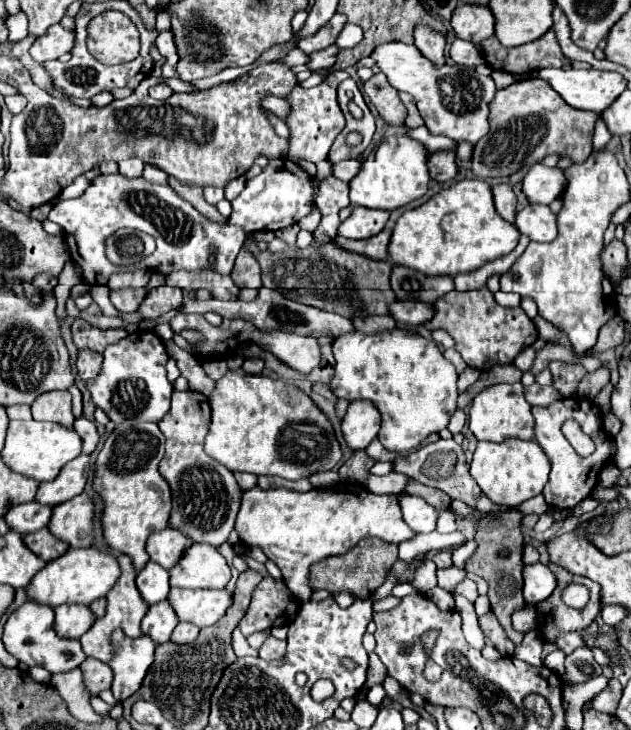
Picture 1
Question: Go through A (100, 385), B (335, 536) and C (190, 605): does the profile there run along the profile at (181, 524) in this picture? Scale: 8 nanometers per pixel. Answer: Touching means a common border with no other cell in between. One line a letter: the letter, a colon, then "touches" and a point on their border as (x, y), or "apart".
A: touches (168, 409)
B: touches (238, 510)
C: apart

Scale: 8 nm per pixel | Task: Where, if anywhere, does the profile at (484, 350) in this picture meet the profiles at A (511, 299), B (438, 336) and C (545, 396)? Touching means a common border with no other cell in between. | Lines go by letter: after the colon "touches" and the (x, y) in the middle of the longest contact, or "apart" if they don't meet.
A: touches (503, 305)
B: touches (448, 334)
C: apart

